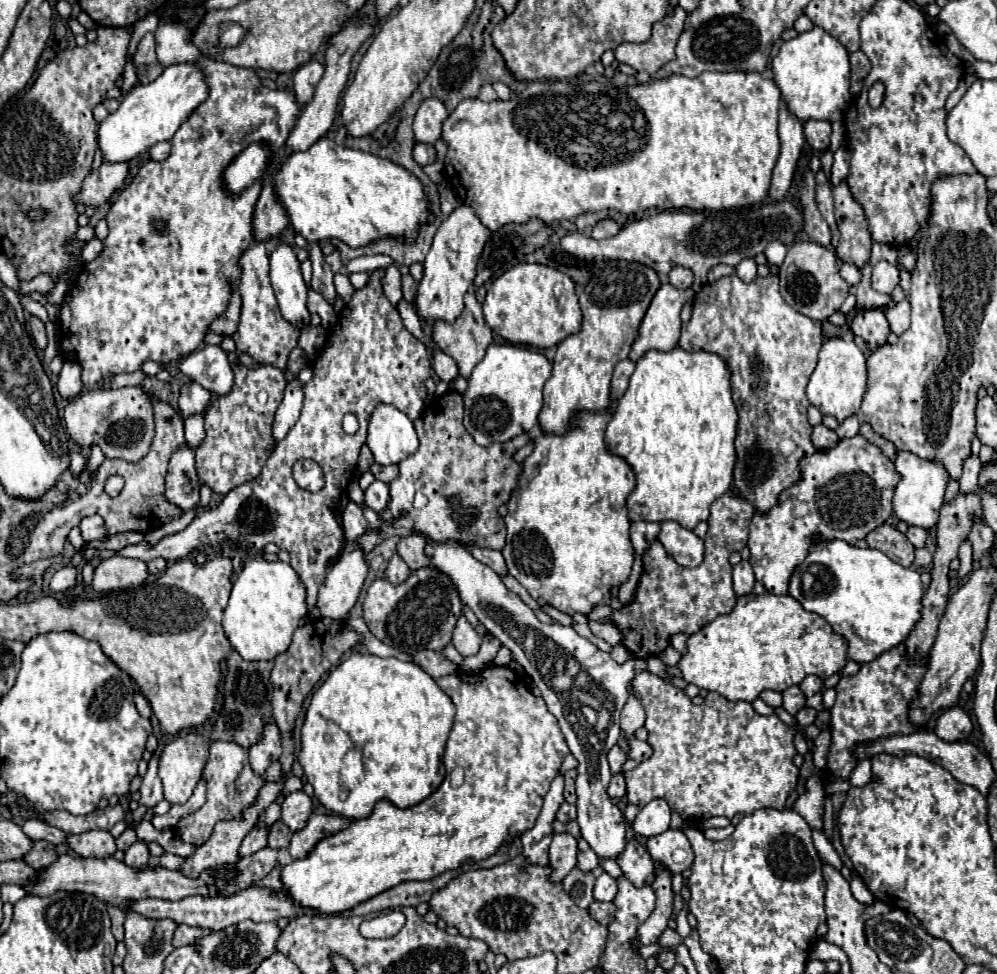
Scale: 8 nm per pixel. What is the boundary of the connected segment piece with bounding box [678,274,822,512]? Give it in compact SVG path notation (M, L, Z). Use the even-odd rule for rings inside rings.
M732 274L732 276L720 278L718 282L706 283L700 292L696 294L693 301L692 318L682 324L682 334L680 334L678 346L684 348L684 350L716 352L716 354L720 354L720 356L726 360L726 364L730 366L730 370L732 370L732 398L734 398L734 404L736 404L738 416L740 416L740 422L738 422L738 438L736 438L736 454L738 454L738 458L736 458L736 468L734 468L734 482L732 482L732 486L734 486L734 490L736 490L744 500L748 500L756 510L766 512L768 508L772 508L772 506L776 504L778 494L780 494L784 488L792 486L792 484L800 478L800 468L798 468L800 458L802 458L802 456L808 456L808 454L812 454L812 452L816 452L816 448L814 448L812 442L810 442L812 426L808 424L808 416L806 416L806 412L808 412L808 408L810 408L810 400L808 400L808 396L806 396L806 386L808 386L808 378L810 378L810 374L814 372L816 362L818 362L818 352L820 352L820 346L822 346L822 324L820 324L818 320L810 320L808 316L796 312L792 306L788 306L788 304L784 302L784 298L780 296L778 276L768 276L768 278L760 278L760 276L758 276L756 280L752 280L750 284L746 284L746 282L742 282L736 274ZM780 438L792 438L792 440L796 442L798 448L796 448L796 452L794 452L792 456L784 458L782 454L778 454L778 440L780 440Z

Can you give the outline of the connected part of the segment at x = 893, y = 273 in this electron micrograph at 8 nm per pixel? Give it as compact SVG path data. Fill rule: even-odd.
M880 260L878 264L874 264L874 270L872 270L872 288L876 292L890 294L898 282L900 282L900 276L898 276L898 268L894 264L890 264L886 260Z

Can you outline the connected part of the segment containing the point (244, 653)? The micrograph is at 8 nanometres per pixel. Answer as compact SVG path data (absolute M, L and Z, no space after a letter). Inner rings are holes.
M248 560L244 564L244 570L234 580L232 594L224 610L222 626L224 626L224 634L230 640L232 648L236 648L244 660L274 660L280 652L288 648L292 634L300 626L300 620L306 616L306 612L308 612L306 610L306 586L288 562Z

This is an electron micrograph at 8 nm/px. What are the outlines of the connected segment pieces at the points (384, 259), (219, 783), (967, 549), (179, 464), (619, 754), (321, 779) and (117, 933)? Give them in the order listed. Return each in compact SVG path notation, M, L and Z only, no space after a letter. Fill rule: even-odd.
M378 254L378 256L360 256L360 258L350 260L346 264L346 270L348 270L348 274L354 274L354 272L368 272L368 274L372 274L374 270L386 268L390 264L394 264L394 260L390 256L382 256L382 254Z
M216 740L210 744L210 756L208 762L204 766L202 778L206 780L206 802L200 810L188 814L186 818L182 818L174 830L184 842L192 844L192 846L202 846L204 842L208 842L208 838L214 832L214 826L222 820L234 820L240 818L244 808L252 806L256 802L256 796L260 792L260 788L264 786L264 778L260 774L256 774L248 762L248 750L238 746L236 742L224 742L224 740Z
M964 542L964 544L960 546L960 556L958 556L958 560L960 560L958 578L964 578L964 576L968 576L968 574L972 572L972 546L970 546L970 542Z
M182 444L170 456L168 476L166 476L166 496L186 512L190 508L196 508L200 498L198 492L200 486L196 480L194 450L188 444Z
M614 746L610 752L608 752L608 764L610 764L610 770L612 774L620 774L622 772L622 766L626 762L626 752L622 752L620 746Z
M350 654L342 664L338 664L330 672L330 676L312 694L312 700L310 700L310 706L306 710L306 718L304 718L304 724L302 724L302 750L298 754L298 762L304 768L306 780L314 786L314 796L320 800L322 806L326 806L328 810L332 810L338 816L344 816L344 818L350 818L350 820L352 818L366 818L372 812L372 806L378 800L388 800L396 808L410 808L410 806L418 804L420 800L428 798L444 780L442 754L444 754L448 734L452 730L452 722L454 722L452 700L448 700L448 696L436 686L434 678L428 676L418 664L402 662L398 658L378 658L378 656L372 656L372 654Z
M108 906L108 914L110 914L110 920L112 920L112 934L120 942L124 938L124 910Z

